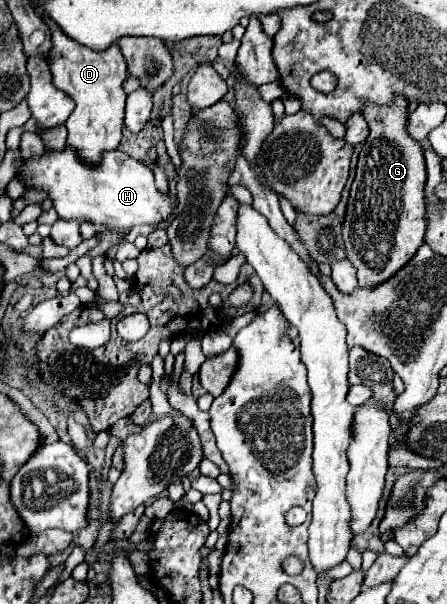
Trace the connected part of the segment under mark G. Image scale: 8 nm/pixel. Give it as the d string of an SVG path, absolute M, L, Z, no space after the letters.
M396 98L392 106L368 104L364 108L370 136L360 150L342 226L346 256L358 270L360 286L372 286L396 274L424 240L426 166L422 146L406 132L406 106L406 98Z

